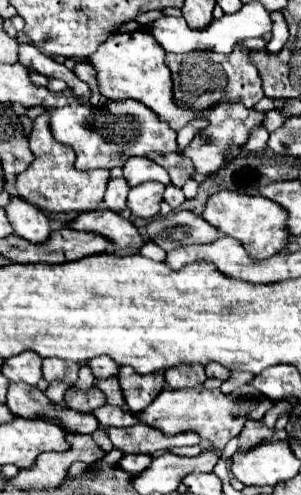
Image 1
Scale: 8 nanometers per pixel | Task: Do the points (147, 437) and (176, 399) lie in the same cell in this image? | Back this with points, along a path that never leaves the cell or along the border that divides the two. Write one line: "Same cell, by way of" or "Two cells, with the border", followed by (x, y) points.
Two cells, with the border (139, 421), (143, 425), (159, 430), (159, 433), (167, 437), (174, 437), (176, 434), (190, 431), (198, 434), (201, 439)

